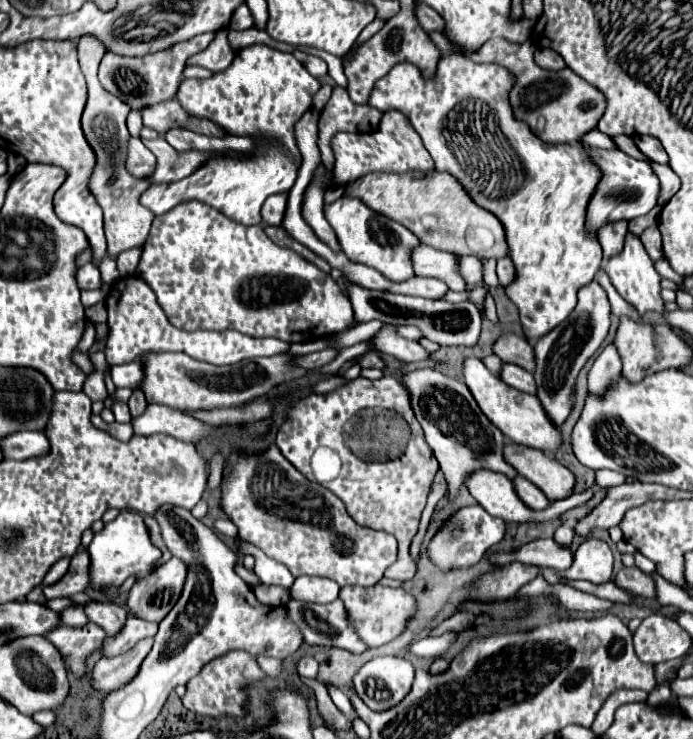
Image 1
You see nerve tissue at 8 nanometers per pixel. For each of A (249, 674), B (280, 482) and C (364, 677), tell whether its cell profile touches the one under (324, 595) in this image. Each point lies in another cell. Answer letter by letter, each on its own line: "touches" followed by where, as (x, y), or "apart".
A: apart
B: touches (321, 576)
C: apart

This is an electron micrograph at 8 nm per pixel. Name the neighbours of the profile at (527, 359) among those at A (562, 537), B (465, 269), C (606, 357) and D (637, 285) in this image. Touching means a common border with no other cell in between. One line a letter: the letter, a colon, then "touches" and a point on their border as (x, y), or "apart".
A: apart
B: apart
C: apart
D: apart

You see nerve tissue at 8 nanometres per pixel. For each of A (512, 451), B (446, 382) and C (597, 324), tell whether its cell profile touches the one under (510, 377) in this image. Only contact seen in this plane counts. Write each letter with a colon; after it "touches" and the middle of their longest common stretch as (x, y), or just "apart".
A: apart
B: apart
C: touches (535, 383)

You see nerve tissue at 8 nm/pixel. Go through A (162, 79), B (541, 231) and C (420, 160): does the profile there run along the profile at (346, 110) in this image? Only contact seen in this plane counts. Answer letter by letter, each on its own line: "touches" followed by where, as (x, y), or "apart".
A: apart
B: touches (375, 107)
C: touches (350, 132)

